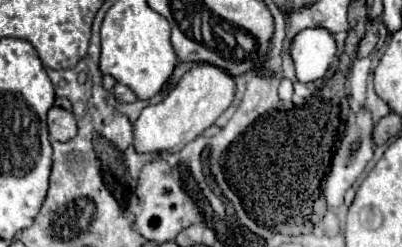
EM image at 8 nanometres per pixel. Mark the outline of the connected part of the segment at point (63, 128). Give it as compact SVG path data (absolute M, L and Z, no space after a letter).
M57 105L49 111L49 135L51 141L71 141L77 135L77 121L75 115L67 109L61 109Z

